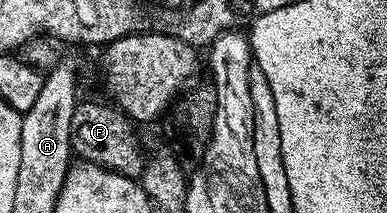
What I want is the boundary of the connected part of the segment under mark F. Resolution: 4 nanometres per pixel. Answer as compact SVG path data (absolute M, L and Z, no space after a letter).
M77 101L74 120L70 124L72 153L77 159L104 166L127 178L139 179L146 162L143 157L140 159L140 142L136 139L135 130L137 127L123 110L112 104L107 105L103 106L100 102Z

